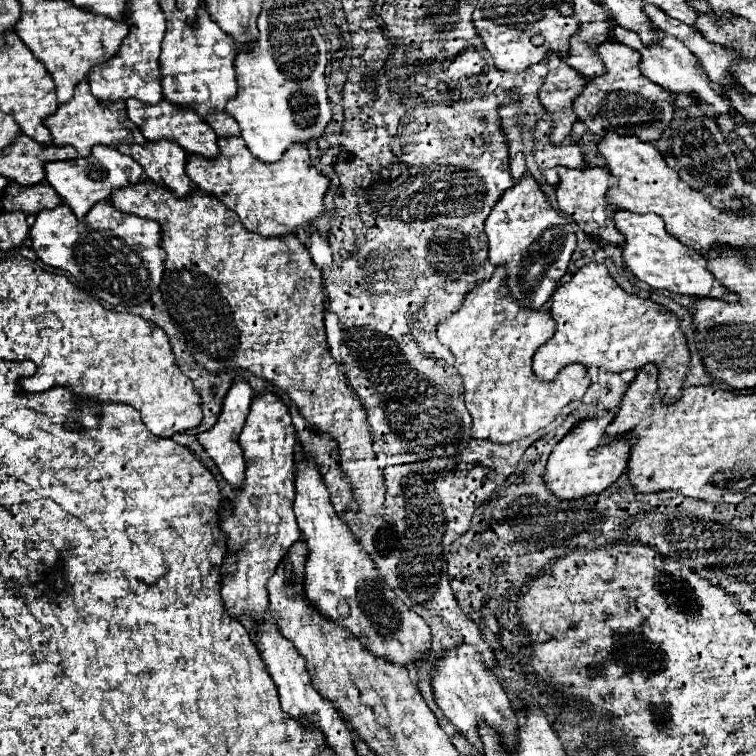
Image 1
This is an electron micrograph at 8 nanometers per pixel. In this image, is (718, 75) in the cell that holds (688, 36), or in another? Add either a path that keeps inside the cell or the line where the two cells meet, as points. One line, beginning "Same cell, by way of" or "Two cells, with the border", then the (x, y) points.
Same cell, by way of (703, 56)

